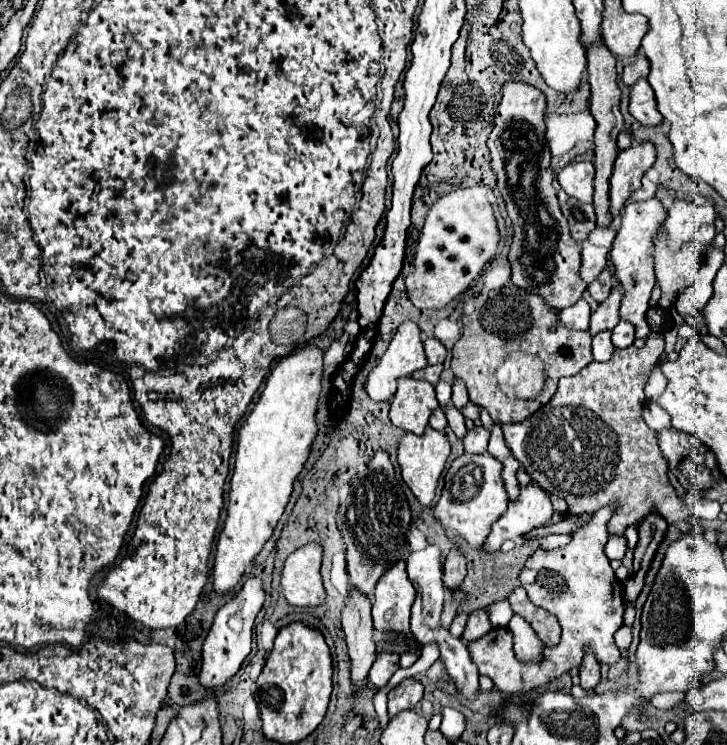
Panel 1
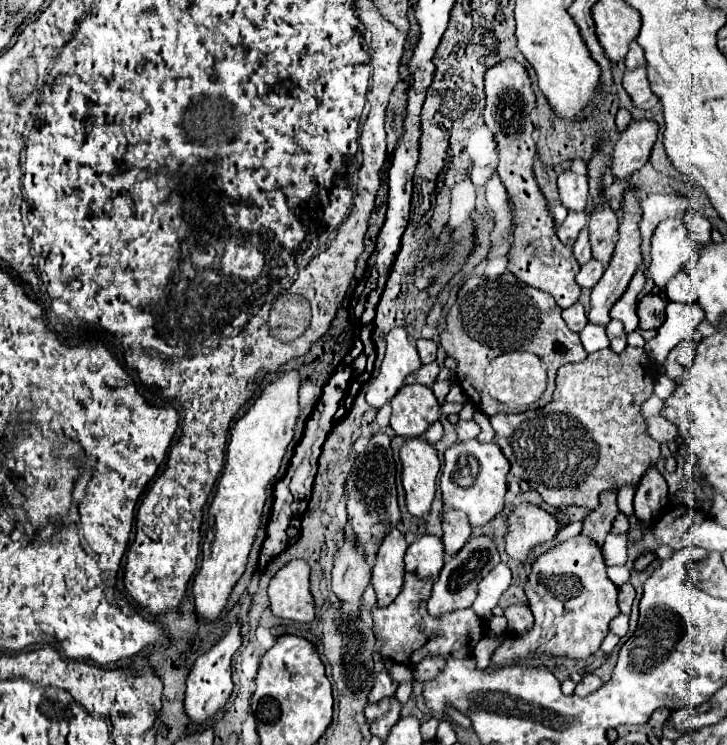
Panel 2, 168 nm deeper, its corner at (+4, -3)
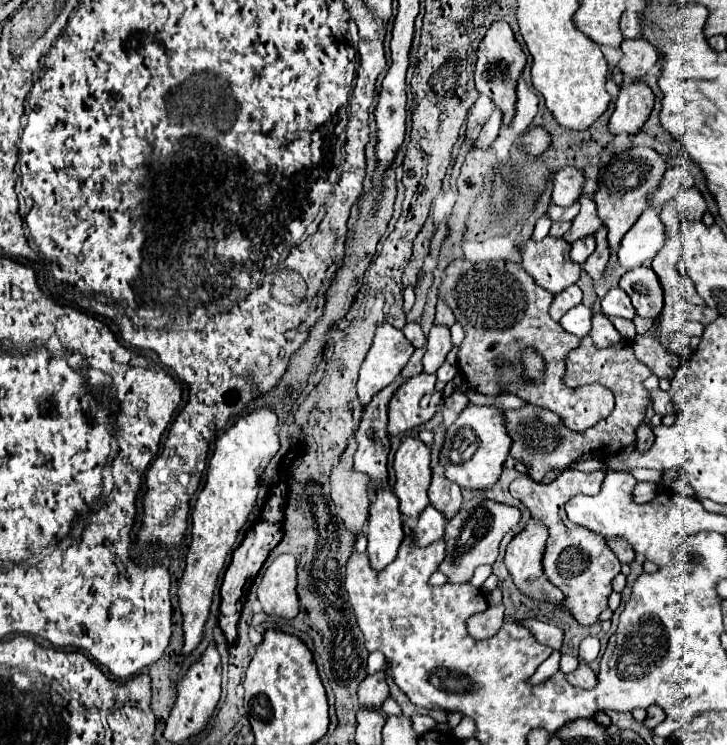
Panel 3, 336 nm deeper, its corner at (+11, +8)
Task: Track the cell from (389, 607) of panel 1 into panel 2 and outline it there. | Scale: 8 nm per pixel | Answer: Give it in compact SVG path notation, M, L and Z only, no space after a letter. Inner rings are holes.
M398 528L386 536L376 554L376 564L372 570L372 584L380 606L388 606L402 590L404 582L404 552L408 542Z

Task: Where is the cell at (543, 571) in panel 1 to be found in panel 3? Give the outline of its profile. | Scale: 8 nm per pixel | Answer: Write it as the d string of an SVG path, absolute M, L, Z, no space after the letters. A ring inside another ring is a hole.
M567 469L551 483L533 483L527 475L519 475L509 485L511 495L519 499L531 511L531 515L539 517L547 525L549 535L543 555L543 571L549 581L563 591L565 599L561 601L561 607L567 609L573 619L585 627L597 623L601 611L607 609L607 599L611 595L611 579L621 571L621 563L605 545L605 539L601 535L581 525L575 525L565 517L564 505L581 491L585 495L597 494L604 479L605 473L601 471L583 473L577 469Z

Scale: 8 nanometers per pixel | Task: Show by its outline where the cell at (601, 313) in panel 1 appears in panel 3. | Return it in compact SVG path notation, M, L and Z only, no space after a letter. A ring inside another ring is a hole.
M631 147L619 155L615 155L607 165L603 165L599 175L599 189L595 193L599 219L609 229L609 247L617 253L623 235L635 225L637 217L647 209L647 195L659 185L665 175L665 161L653 149L647 147Z

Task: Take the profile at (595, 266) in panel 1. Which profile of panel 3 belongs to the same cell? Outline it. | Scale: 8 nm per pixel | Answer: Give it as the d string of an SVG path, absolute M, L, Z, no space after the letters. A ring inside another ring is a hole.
M581 197L581 211L579 211L579 215L573 219L571 229L563 235L563 239L573 245L575 241L579 241L579 239L583 239L583 237L593 235L595 229L601 227L601 223L603 223L603 221L597 217L597 209L595 209L593 199Z

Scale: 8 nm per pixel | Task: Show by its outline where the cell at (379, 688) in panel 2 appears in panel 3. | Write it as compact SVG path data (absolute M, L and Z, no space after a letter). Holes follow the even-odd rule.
M377 671L373 675L367 675L359 685L359 703L361 707L369 709L381 709L381 703L389 695L387 687L387 675L385 671Z

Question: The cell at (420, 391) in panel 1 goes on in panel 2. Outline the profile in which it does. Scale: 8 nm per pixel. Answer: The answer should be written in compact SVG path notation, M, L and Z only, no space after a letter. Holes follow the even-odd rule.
M412 384L400 388L400 392L390 400L390 408L390 426L404 438L424 434L428 426L440 418L440 404L430 386Z

